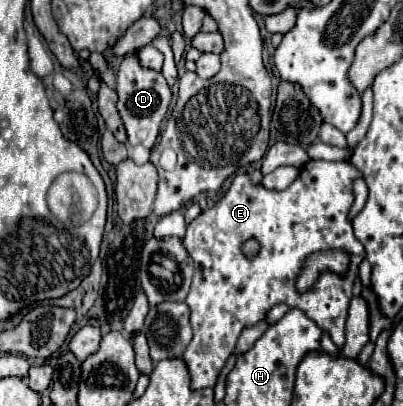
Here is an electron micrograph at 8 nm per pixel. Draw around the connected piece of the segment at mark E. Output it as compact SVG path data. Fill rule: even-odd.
M307 161L301 167L299 177L285 191L267 191L261 185L253 185L249 175L241 173L233 177L229 191L215 207L203 211L187 227L183 247L193 259L195 275L185 299L191 309L193 339L183 361L191 375L191 389L215 387L217 375L233 353L239 333L245 327L263 321L267 311L277 303L299 307L311 321L329 333L339 349L345 345L341 349L343 357L355 359L359 355L369 341L369 313L363 299L351 301L351 291L359 275L359 265L365 259L365 247L353 235L347 213L355 199L353 181L361 177L363 173L351 161ZM253 237L261 243L261 251L249 261L243 257L241 245ZM333 247L341 247L353 255L347 279L325 275L325 279L317 281L317 289L297 295L297 291L293 291L293 279L297 277L297 271L301 271L305 255Z

